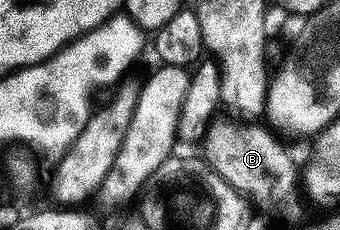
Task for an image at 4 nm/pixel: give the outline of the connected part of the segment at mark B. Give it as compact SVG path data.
M219 113L211 118L201 142L202 158L215 173L229 182L232 189L246 196L251 195L256 205L263 209L279 207L293 200L299 171L281 145L283 143L264 124L261 126L261 123L244 121L228 114Z

